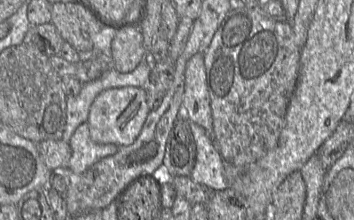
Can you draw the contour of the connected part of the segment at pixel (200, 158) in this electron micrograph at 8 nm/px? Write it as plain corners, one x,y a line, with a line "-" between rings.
190,120
189,125
197,151
190,179
214,191
228,188
224,175
224,160
216,144
202,127

